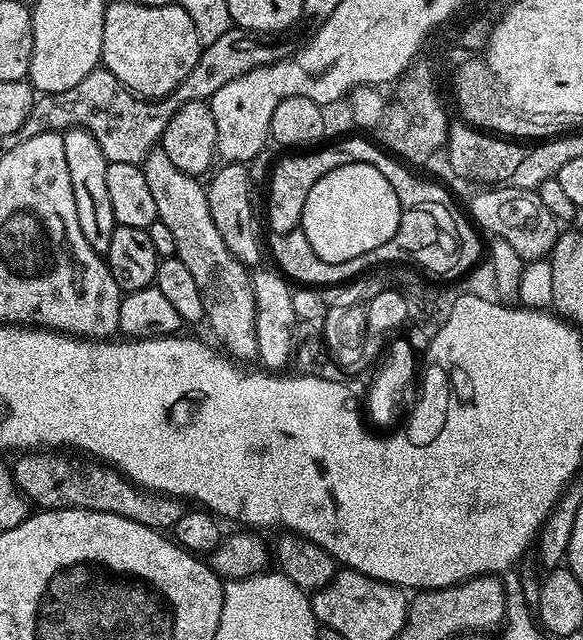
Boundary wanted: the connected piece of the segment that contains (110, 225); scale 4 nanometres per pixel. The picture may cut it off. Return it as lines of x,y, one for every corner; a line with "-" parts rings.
74,127
64,130
63,152
67,155
67,171
71,174
71,191
75,191
75,212
79,214
79,228
96,253
108,254
111,235
118,226
107,192
109,162
105,160
95,135
91,135
91,131
86,129

